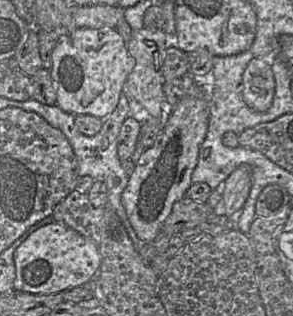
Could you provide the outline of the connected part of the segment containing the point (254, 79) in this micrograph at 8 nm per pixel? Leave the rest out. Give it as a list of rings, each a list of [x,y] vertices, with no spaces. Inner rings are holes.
[[[252,59],[245,69],[243,82],[243,99],[247,106],[257,112],[266,112],[275,94],[275,79],[270,61]]]

